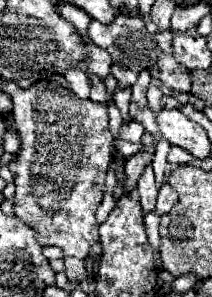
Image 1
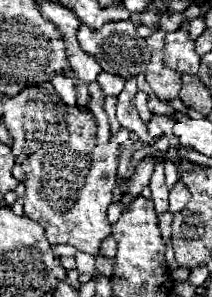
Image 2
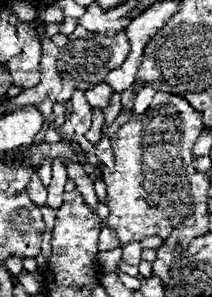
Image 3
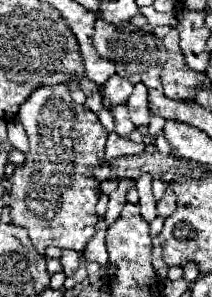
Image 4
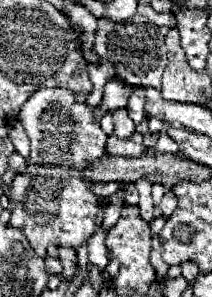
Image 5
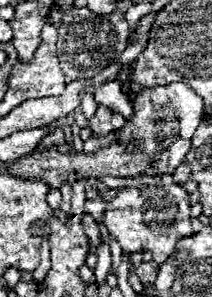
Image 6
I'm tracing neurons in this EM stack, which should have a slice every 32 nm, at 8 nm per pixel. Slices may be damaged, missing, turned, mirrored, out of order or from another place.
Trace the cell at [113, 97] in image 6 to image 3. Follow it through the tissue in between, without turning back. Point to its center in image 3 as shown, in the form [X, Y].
[100, 96]

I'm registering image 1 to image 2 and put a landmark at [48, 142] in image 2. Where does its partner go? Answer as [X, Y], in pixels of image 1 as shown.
[60, 139]

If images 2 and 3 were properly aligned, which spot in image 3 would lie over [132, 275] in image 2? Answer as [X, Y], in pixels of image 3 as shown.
[83, 267]

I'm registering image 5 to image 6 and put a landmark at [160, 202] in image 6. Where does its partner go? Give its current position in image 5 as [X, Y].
[39, 196]

